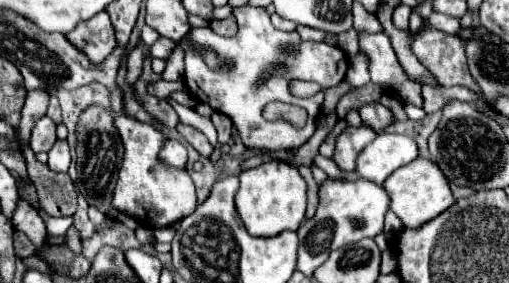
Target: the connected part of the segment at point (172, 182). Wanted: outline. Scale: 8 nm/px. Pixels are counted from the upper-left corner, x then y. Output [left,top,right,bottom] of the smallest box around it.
[111,116,197,229]

